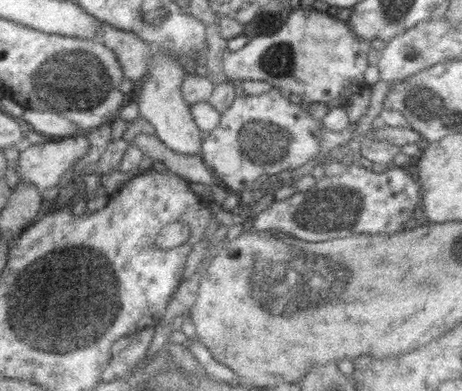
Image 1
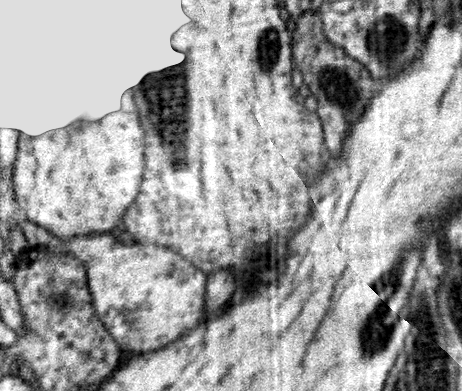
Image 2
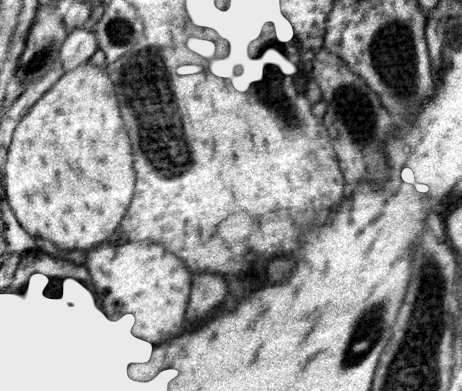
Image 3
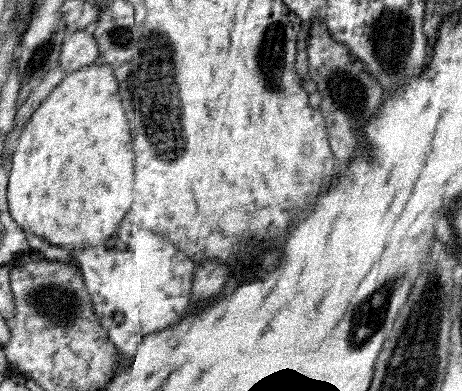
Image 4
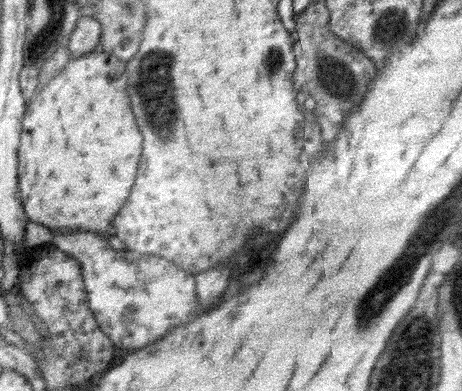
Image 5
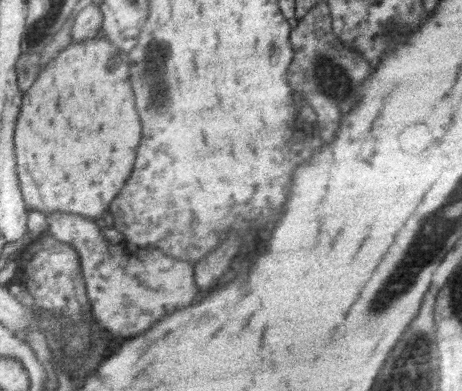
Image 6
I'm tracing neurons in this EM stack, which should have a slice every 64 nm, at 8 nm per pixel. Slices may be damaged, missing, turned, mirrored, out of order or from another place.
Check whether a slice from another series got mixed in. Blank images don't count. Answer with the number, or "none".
1

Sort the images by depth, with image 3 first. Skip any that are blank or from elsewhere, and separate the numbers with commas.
3, 4, 2, 5, 6

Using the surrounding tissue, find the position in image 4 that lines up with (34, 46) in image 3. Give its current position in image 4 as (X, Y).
(28, 55)

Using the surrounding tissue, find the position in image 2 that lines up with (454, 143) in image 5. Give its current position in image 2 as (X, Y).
(449, 140)

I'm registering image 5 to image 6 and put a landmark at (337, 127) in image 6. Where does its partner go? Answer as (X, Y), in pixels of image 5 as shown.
(336, 118)

